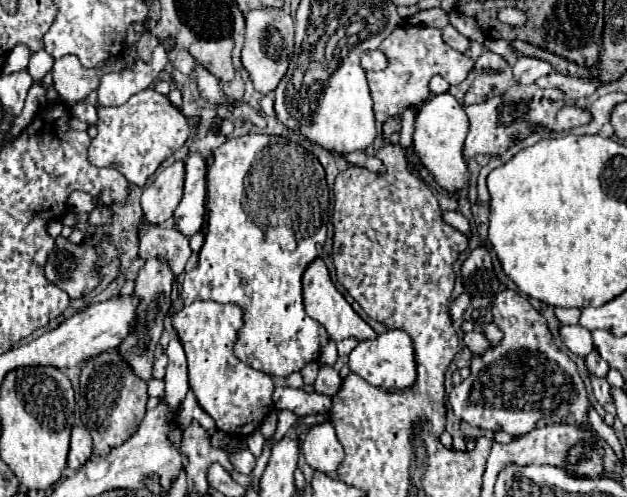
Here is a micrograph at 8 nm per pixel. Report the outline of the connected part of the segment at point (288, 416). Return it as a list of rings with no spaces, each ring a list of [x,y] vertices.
[[[277,410],[277,416],[279,416],[279,422],[277,422],[277,432],[273,434],[273,442],[277,442],[279,438],[283,438],[287,434],[287,430],[295,424],[297,416],[291,412],[291,410]]]

